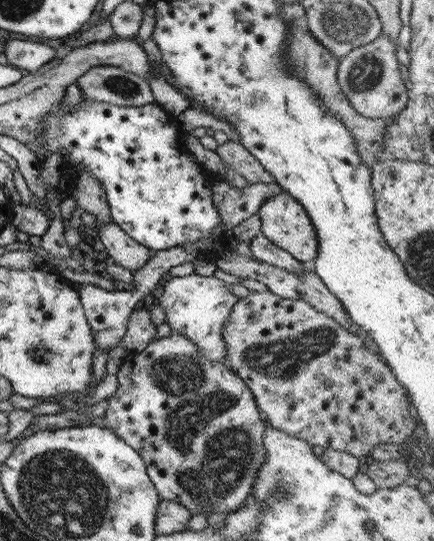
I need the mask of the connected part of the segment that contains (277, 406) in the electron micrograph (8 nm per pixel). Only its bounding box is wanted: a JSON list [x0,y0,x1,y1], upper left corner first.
[223,290,417,457]

